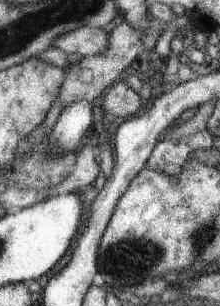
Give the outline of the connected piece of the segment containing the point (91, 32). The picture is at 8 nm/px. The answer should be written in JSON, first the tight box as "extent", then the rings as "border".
{"extent":[52,26,109,58],"border":[[[85,26],[57,37],[53,41],[52,47],[65,51],[67,56],[75,53],[79,58],[85,58],[89,55],[103,53],[109,47],[107,39],[109,39],[109,33],[106,33],[103,29]]]}

